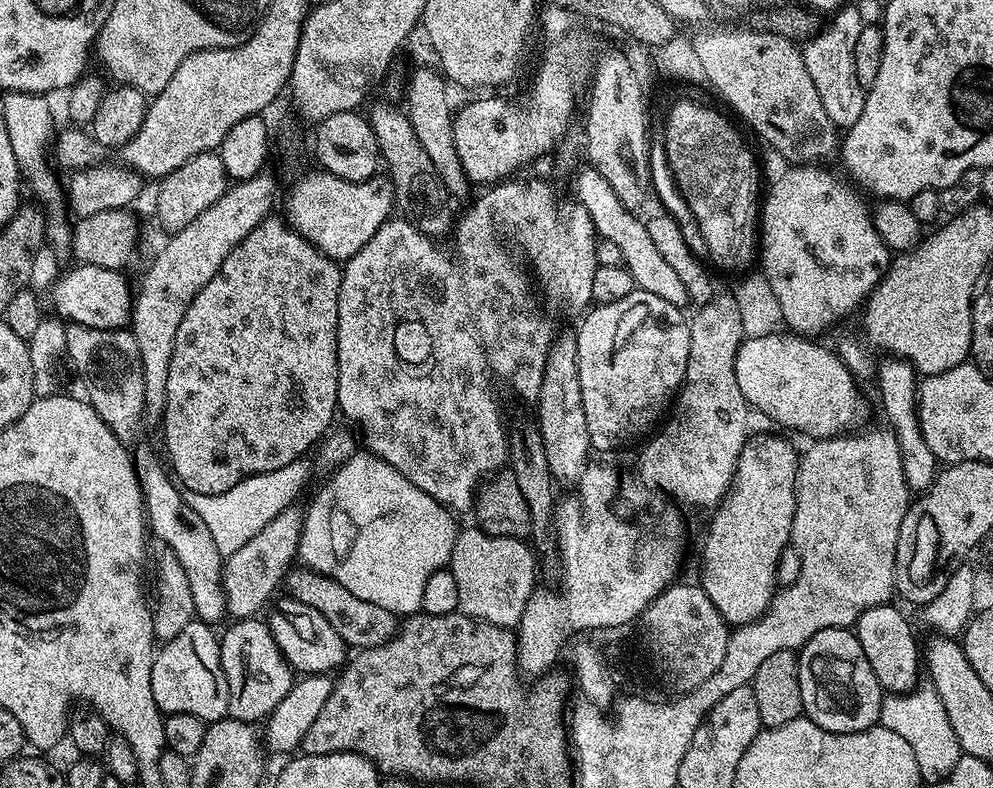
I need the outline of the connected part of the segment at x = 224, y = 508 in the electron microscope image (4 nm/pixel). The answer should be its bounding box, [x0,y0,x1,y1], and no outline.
[187,458,308,558]

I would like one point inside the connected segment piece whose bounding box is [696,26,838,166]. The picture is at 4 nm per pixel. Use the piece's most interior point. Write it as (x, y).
(762, 75)

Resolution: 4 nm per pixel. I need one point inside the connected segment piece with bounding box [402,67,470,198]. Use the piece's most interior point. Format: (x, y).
(426, 100)

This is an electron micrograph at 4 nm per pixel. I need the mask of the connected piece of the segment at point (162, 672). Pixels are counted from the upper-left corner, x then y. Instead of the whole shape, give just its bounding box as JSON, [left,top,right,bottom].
[152,618,228,722]

